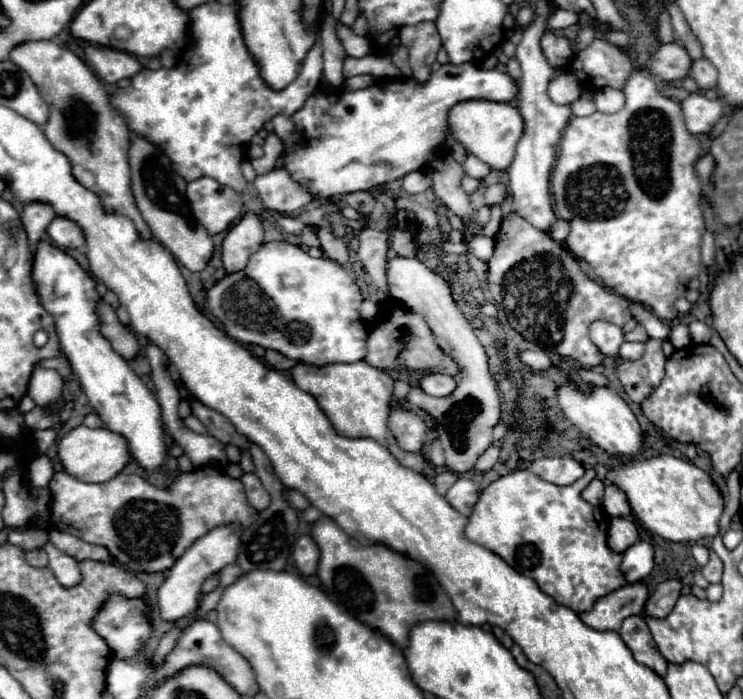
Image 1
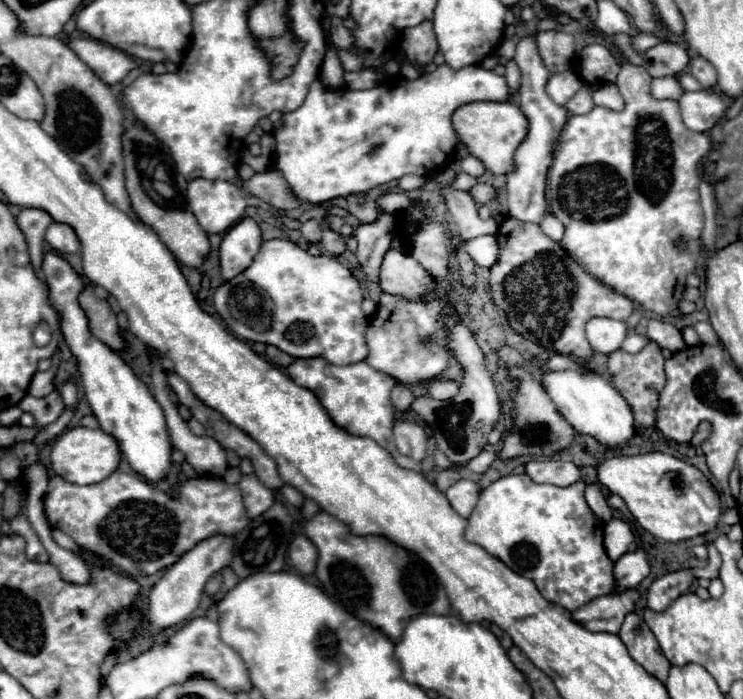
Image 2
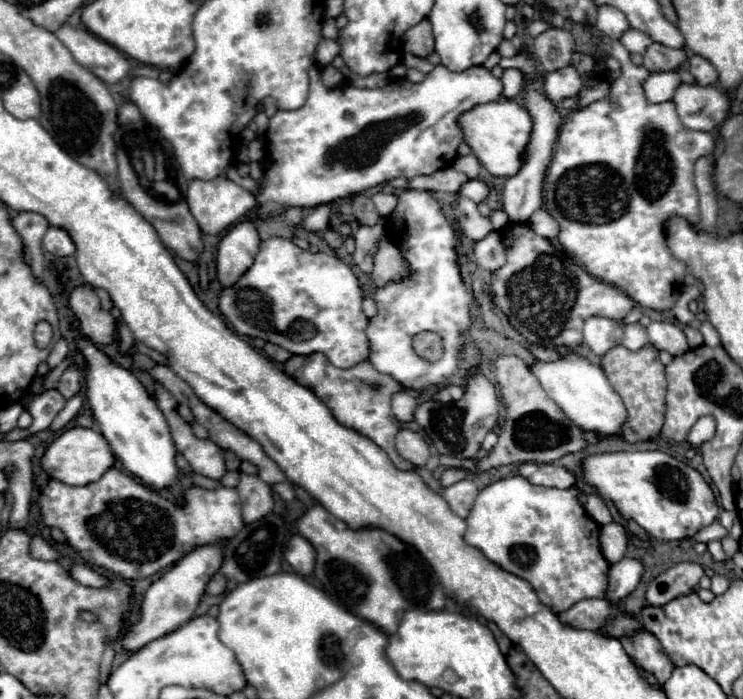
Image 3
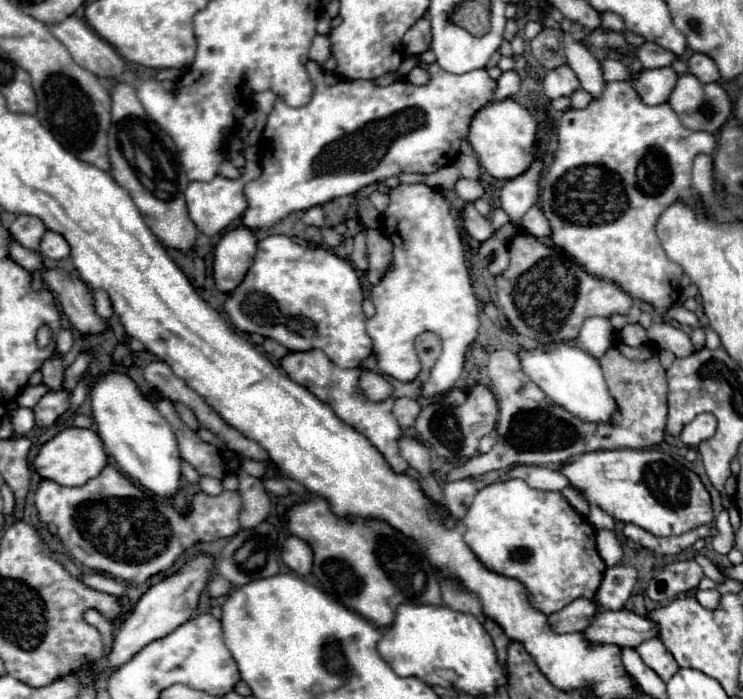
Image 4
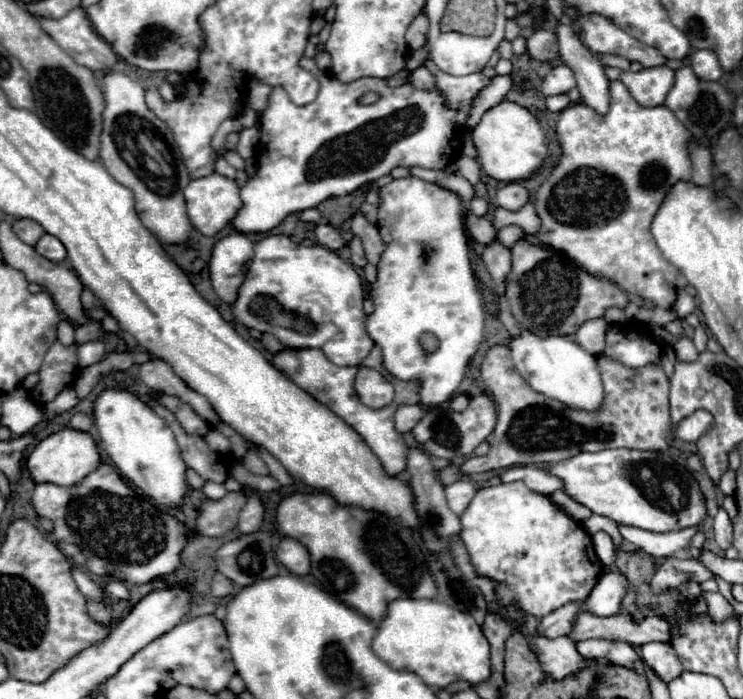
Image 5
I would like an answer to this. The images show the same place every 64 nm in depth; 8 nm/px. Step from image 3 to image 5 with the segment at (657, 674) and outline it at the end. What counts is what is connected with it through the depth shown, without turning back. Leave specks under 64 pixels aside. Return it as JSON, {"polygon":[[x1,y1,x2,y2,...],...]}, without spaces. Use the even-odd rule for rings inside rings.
{"polygon":[[648,642,640,648,642,660,664,680,670,682,672,678,678,678,684,668,680,666,680,660,676,658,676,652,670,644,664,642]]}

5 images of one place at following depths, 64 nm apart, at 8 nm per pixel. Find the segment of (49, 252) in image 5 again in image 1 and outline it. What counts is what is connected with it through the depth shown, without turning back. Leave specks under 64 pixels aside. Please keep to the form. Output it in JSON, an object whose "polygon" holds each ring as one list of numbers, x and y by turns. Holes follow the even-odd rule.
{"polygon":[[56,216,48,226,48,236,60,248,80,248,86,244,82,228,64,216]]}

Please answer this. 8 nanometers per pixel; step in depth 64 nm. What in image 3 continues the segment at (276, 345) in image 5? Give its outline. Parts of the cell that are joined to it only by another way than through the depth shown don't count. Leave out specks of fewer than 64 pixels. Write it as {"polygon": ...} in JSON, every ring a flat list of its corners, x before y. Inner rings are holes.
{"polygon":[[270,342,264,346,264,352,268,354,268,358,270,358,270,360,280,362,280,364,284,364,286,360,290,360,290,358,292,358,292,354,290,354,288,350,284,350,284,348,276,346,276,344,270,344]]}

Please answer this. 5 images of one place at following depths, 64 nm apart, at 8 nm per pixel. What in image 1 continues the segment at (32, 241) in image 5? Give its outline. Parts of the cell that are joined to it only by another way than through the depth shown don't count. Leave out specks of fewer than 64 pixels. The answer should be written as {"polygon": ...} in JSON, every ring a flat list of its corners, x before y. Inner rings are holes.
{"polygon":[[30,202,26,204,24,212,22,212,22,224,26,228,32,252,36,252,36,244,40,240,40,236,44,234,44,230,48,228,48,224,54,220,56,212,50,204,46,202]]}

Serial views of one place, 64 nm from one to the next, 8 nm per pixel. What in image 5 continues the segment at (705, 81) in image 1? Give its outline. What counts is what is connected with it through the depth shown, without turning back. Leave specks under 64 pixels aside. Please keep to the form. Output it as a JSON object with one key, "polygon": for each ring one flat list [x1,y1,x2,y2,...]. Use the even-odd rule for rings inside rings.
{"polygon":[[696,50,690,54,690,66,700,80,718,80,724,72,712,50]]}

